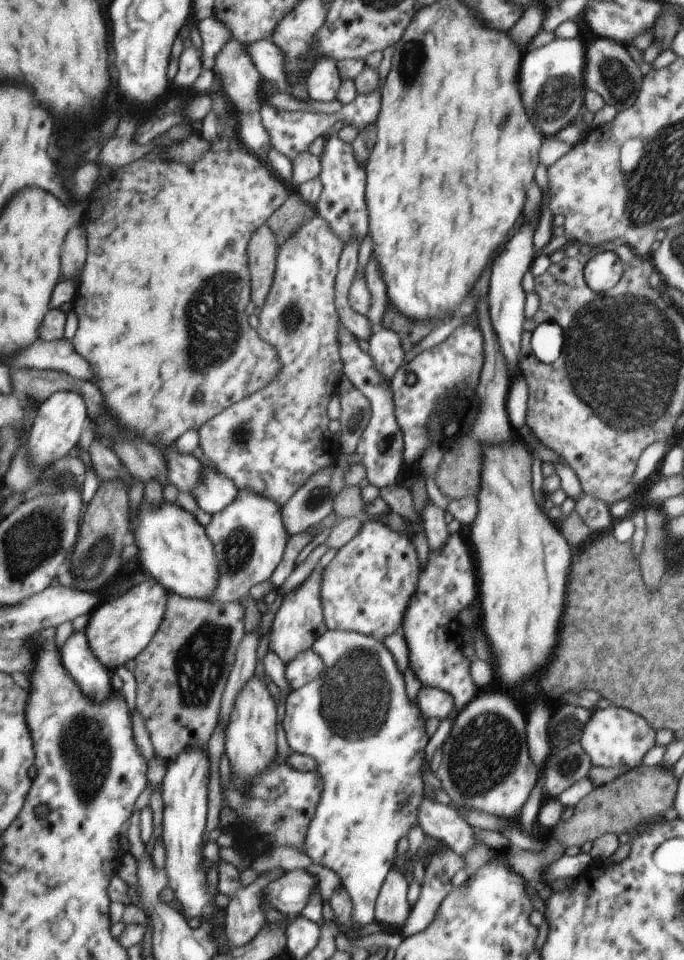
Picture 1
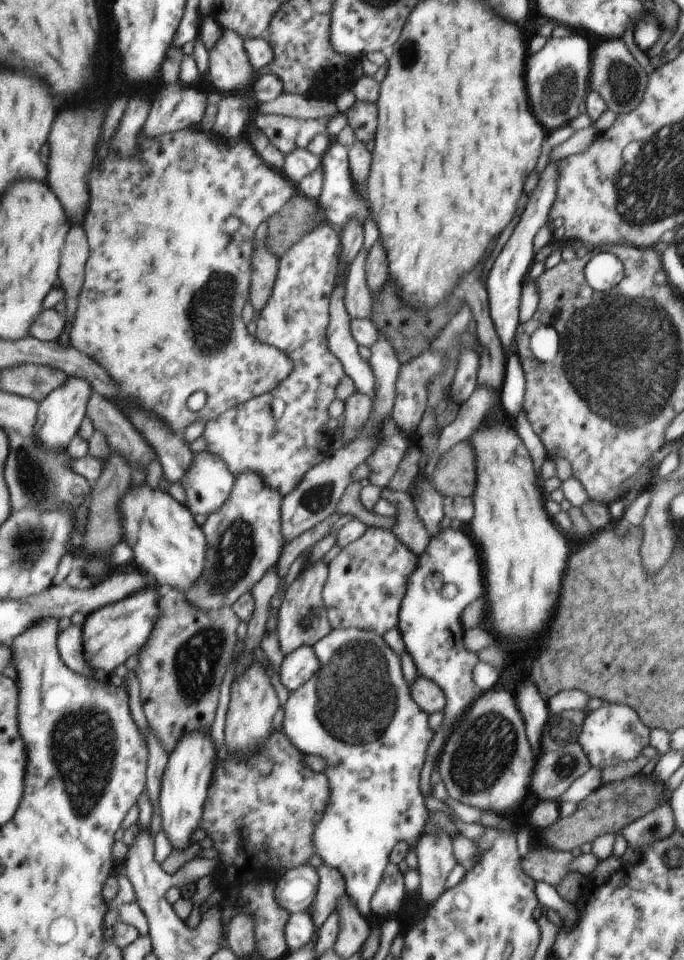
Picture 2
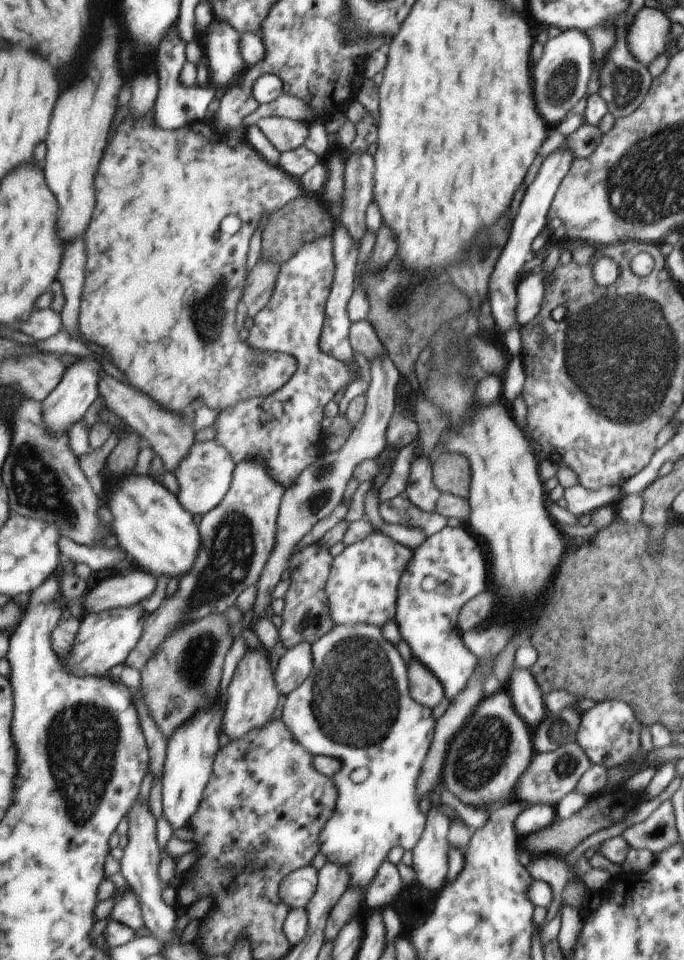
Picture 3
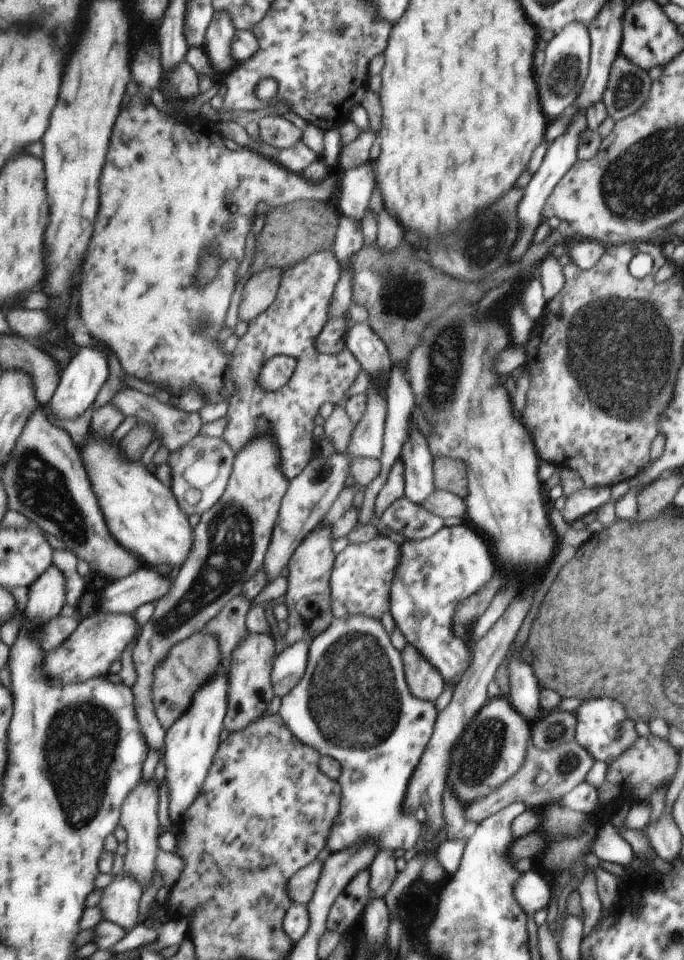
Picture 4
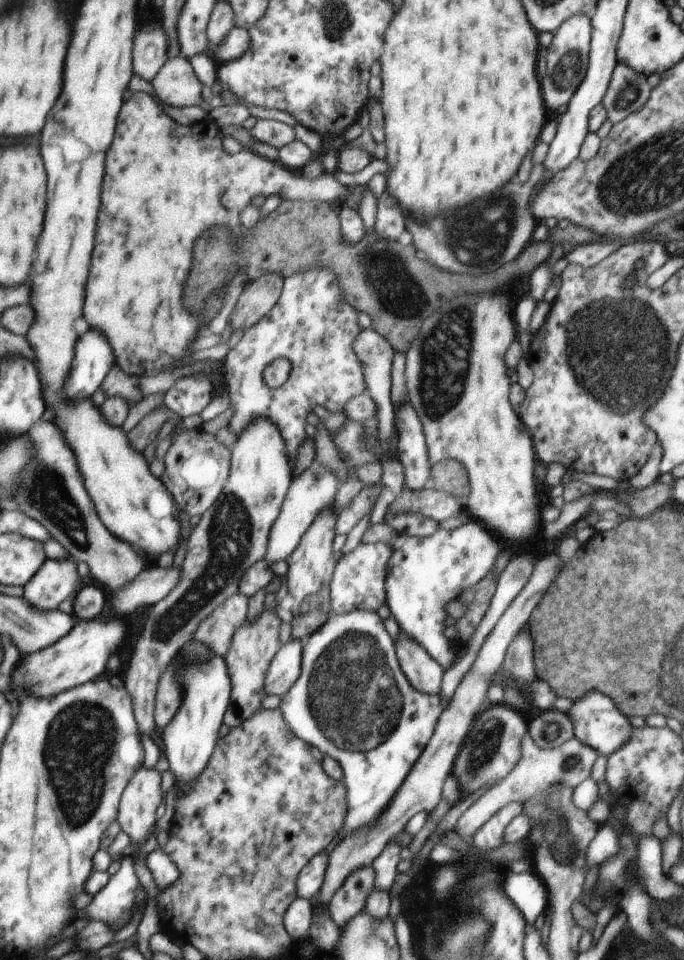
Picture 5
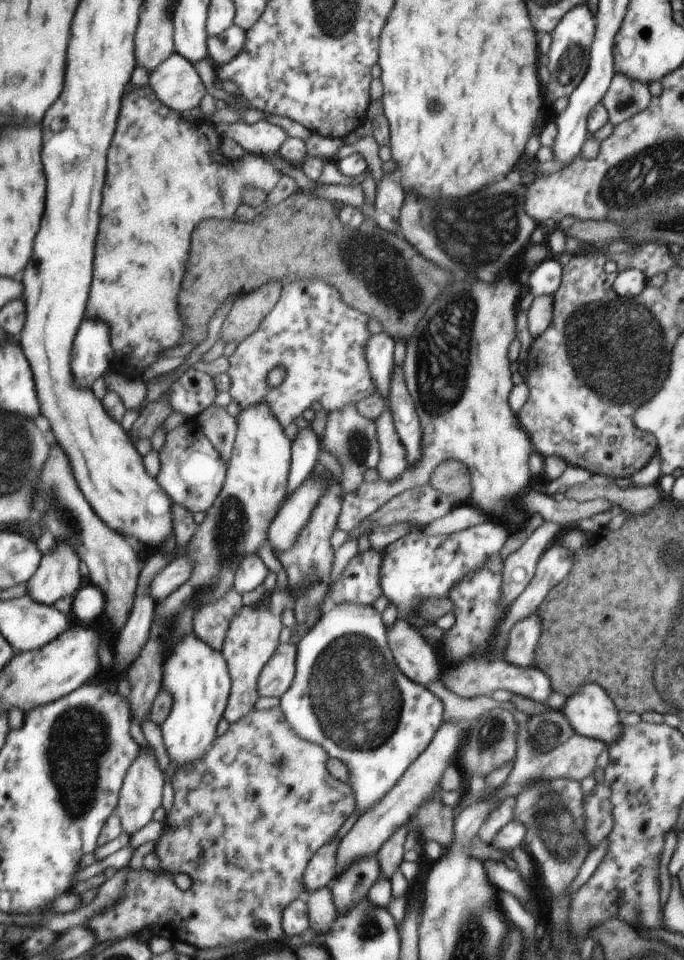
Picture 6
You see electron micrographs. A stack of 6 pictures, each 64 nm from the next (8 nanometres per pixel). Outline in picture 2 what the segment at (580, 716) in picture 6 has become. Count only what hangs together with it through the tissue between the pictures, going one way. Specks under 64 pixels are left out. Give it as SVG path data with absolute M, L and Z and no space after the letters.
M610 703L586 712L577 742L584 749L591 766L603 769L638 758L650 740L651 728L640 720L639 712L626 704Z

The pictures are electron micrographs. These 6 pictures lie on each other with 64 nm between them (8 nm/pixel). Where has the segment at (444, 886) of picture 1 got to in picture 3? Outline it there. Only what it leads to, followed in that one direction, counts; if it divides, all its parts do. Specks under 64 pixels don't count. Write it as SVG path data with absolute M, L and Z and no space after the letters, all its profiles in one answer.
M430 809L420 841L412 848L413 870L418 883L428 891L441 891L446 886L449 870L448 841L450 821L442 812Z

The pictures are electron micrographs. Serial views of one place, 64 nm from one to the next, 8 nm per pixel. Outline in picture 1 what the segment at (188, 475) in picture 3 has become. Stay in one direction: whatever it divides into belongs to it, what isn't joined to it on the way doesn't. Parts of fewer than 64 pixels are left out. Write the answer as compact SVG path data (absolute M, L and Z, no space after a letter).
M210 458L202 461L206 474L200 488L196 488L191 494L198 500L202 511L216 515L224 512L228 506L232 506L238 500L239 486L228 476L220 474L216 468L210 466Z

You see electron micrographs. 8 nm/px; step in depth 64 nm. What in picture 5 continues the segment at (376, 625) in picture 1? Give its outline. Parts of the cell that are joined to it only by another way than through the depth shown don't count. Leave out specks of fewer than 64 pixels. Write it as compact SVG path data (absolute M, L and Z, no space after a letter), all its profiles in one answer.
M392 543L358 544L352 552L340 558L335 571L332 590L332 609L335 614L347 614L356 610L378 613L387 603L387 576L392 560Z

